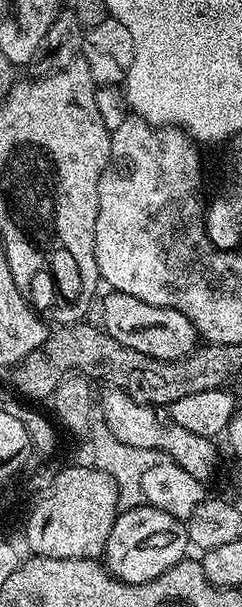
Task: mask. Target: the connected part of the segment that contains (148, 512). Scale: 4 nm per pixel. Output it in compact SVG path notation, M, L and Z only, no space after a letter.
M141 502L136 508L125 508L117 515L102 560L116 579L125 580L127 584L141 584L158 578L158 574L185 559L187 552L184 551L189 548L185 521Z

